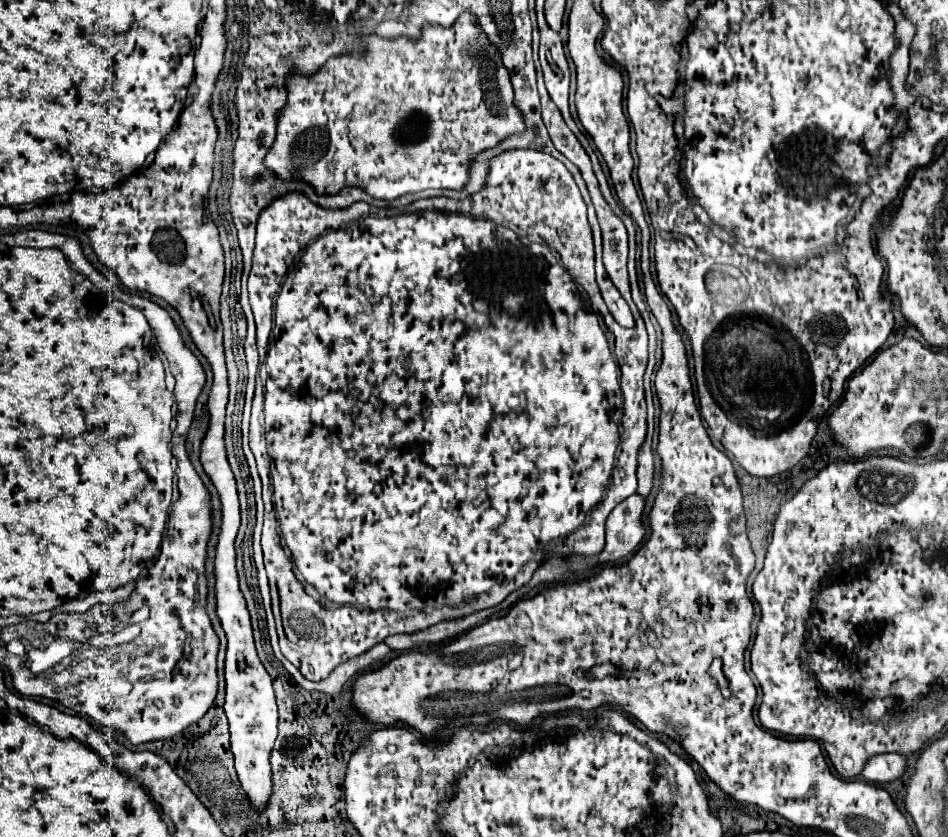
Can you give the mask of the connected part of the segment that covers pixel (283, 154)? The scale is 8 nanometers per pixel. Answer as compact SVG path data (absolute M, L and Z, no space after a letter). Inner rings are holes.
M468 12L462 14L454 22L452 28L426 24L424 30L422 30L420 40L408 40L408 38L382 40L378 36L366 36L364 40L366 40L368 52L366 52L366 56L362 60L354 60L350 56L336 56L336 58L330 58L328 64L324 64L324 68L312 78L290 76L290 80L288 80L288 104L280 112L276 140L274 140L274 146L270 148L270 152L268 152L266 160L264 160L266 166L270 170L274 170L280 178L284 178L284 180L290 180L290 178L304 180L310 186L314 186L316 192L326 192L326 194L338 192L342 186L362 186L362 188L366 188L370 192L370 196L382 198L382 200L394 200L394 198L398 198L402 194L422 192L426 188L462 190L464 184L469 180L469 165L474 156L487 148L493 148L504 140L508 134L524 130L522 116L512 106L512 86L510 86L508 70L502 66L502 60L500 60L500 54L496 52L496 48L486 40L484 32L474 24L472 14L468 14ZM486 104L496 104L496 115L491 113Z

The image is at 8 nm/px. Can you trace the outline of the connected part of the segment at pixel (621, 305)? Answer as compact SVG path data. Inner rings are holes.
M606 302L610 314L614 316L614 320L624 326L624 328L634 328L634 318L630 312L630 306L626 302Z

